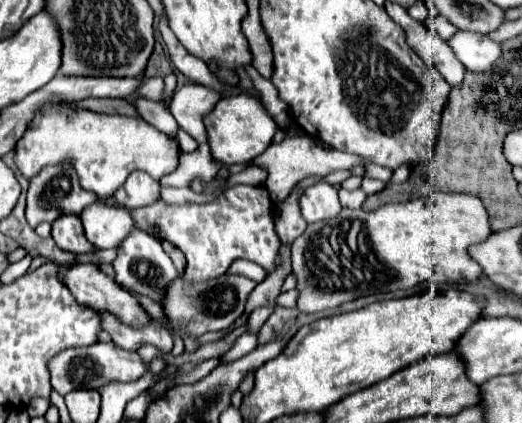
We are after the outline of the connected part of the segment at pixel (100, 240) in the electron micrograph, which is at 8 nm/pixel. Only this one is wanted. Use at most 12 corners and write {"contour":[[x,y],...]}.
{"contour":[[102,201],[80,219],[96,249],[118,247],[138,229],[126,207]]}

